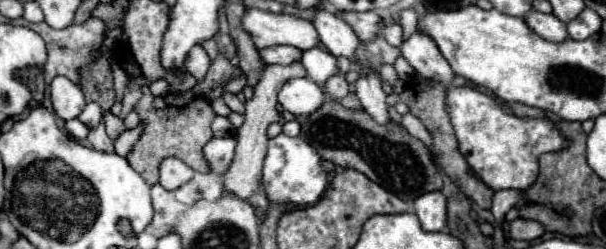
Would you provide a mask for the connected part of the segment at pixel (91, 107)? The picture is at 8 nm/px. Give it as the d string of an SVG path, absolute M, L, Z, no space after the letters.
M88 103L88 105L84 107L84 111L78 115L78 119L80 119L86 127L90 127L90 129L98 127L98 125L102 123L102 109L100 109L100 105L98 105L98 103Z

